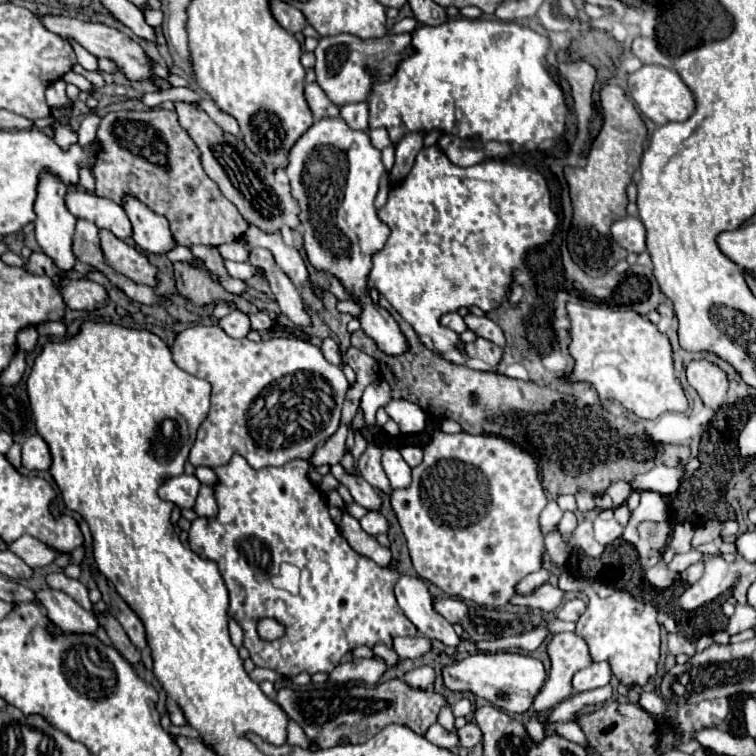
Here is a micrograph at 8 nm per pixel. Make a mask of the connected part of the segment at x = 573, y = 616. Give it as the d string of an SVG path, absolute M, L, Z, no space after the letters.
M575 598L575 600L569 600L569 602L565 602L561 608L559 608L559 612L557 612L557 618L561 618L561 620L571 620L571 622L577 622L579 620L579 616L585 612L585 602L583 600L579 600L579 598Z

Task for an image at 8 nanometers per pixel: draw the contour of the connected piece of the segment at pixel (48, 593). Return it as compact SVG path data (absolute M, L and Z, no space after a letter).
M47 588L37 592L37 598L45 606L49 620L55 622L65 634L97 634L99 622L93 612L81 608L67 594Z

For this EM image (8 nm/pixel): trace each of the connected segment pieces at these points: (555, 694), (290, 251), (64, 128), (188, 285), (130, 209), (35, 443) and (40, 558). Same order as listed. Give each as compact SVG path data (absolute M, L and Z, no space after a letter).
M563 632L563 634L555 634L551 640L549 640L549 658L551 658L551 670L549 670L549 680L545 682L545 688L541 688L535 704L533 704L533 714L529 718L529 722L525 724L527 728L527 734L531 736L533 742L541 742L545 738L543 734L543 722L541 722L541 716L547 714L547 710L551 710L555 704L563 702L565 698L571 696L571 678L575 672L579 672L581 668L587 668L593 660L589 656L589 648L585 642L579 642L579 638L573 634L573 632Z
M251 226L245 236L243 236L249 244L253 242L253 246L259 246L259 248L267 248L271 250L273 258L275 258L275 264L291 278L293 284L305 284L309 280L309 274L307 274L307 266L301 258L301 254L293 248L293 246L287 246L281 238L281 234L267 234L255 226Z
M65 108L65 110L53 110L53 116L57 118L57 122L53 124L53 130L55 130L55 140L57 144L61 144L61 148L69 148L69 144L73 144L73 140L77 140L77 132L73 132L65 122L63 122L63 116L69 112L71 108Z
M173 264L173 266L175 266L175 288L193 306L209 306L209 304L223 300L223 302L237 304L237 308L245 314L259 312L259 308L255 304L247 302L243 296L231 294L221 284L213 282L209 272L191 268L187 264Z
M125 198L123 208L133 224L133 240L137 248L149 254L163 256L177 246L177 240L173 238L165 216L157 216L155 212L149 212L145 204L133 198Z
M39 434L29 436L23 444L23 466L27 470L49 470L51 462L53 458L47 442Z
M21 536L19 540L15 540L9 546L11 552L15 552L25 564L29 564L31 568L41 568L41 566L49 566L55 562L55 558L61 554L59 550L55 550L53 546L31 538L31 536Z

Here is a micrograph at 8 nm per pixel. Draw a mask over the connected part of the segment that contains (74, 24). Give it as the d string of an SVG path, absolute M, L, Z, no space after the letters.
M39 16L39 20L43 22L43 26L55 34L59 34L61 38L71 38L77 44L81 44L85 50L89 50L93 56L97 58L111 58L117 62L117 66L121 68L121 72L129 78L129 80L149 80L151 76L151 68L149 68L149 58L143 52L143 48L129 38L127 34L119 32L117 28L105 26L105 24L95 24L95 22L83 22L77 18L67 18L67 16Z

